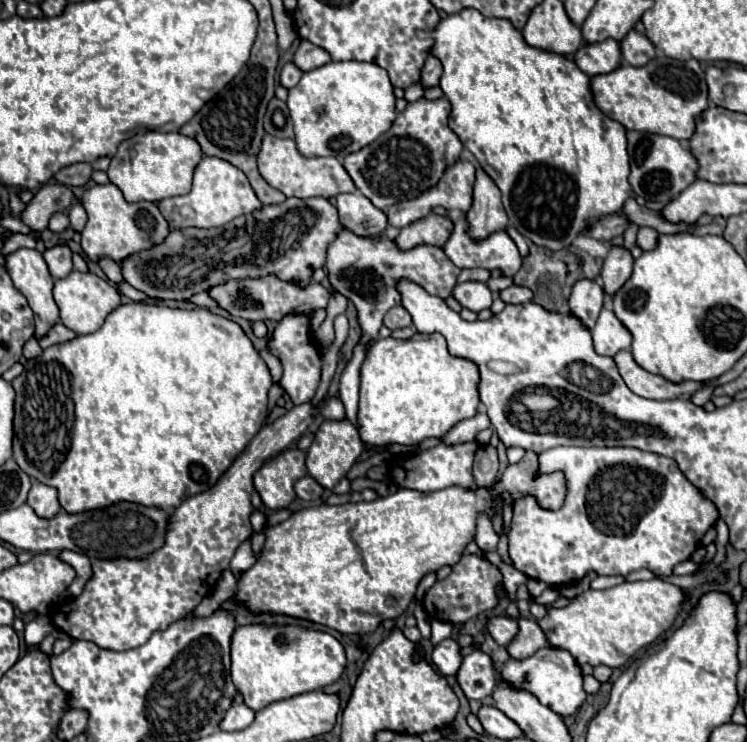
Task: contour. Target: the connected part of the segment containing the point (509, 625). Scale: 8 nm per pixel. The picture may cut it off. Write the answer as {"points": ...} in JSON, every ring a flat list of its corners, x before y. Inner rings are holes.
{"points":[[490,617,486,621,486,629,498,645,506,647,518,631,518,623,514,619,508,619,508,617]]}

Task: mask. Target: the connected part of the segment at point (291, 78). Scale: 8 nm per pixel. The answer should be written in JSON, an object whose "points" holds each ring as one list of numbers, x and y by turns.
{"points":[[286,63,282,67,282,73,280,73,280,85,286,87,286,89,292,89,302,77,302,71,294,67,294,63]]}

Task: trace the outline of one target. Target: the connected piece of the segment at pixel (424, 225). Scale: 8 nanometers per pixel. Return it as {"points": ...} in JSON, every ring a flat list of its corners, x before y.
{"points":[[430,213,424,219,418,219,416,223,400,229,394,243,402,251,414,249,418,245,444,247,446,241,450,239,450,235,452,235,452,229,454,229,454,225,448,217,440,217,440,215]]}

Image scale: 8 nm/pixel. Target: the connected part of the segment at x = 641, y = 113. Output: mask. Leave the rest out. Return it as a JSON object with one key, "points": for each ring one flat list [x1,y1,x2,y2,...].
{"points":[[662,51,644,67,622,63,608,75,592,77,594,101,604,115,624,125,628,131,644,131,652,135,668,135,678,141,690,141,698,119,708,109,708,87,698,61,676,61]]}

